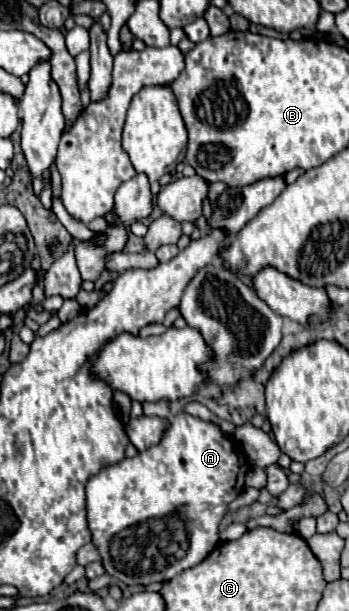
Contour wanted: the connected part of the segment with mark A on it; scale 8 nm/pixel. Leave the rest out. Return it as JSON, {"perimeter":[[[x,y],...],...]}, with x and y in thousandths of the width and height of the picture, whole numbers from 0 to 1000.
{"perimeter":[[[510,674],[504,681],[487,684],[481,691],[481,704],[476,710],[464,714],[464,720],[441,730],[430,730],[424,736],[413,740],[395,740],[384,750],[355,750],[350,756],[327,759],[327,763],[309,763],[309,766],[292,766],[275,779],[264,779],[246,792],[246,818],[252,818],[252,861],[258,861],[258,871],[264,871],[264,887],[281,894],[287,900],[287,910],[292,910],[292,920],[298,920],[298,930],[315,943],[338,946],[344,953],[355,956],[407,956],[407,959],[424,959],[436,953],[464,953],[464,949],[487,949],[499,946],[504,939],[516,939],[521,933],[539,933],[550,926],[562,926],[567,920],[579,920],[619,894],[625,894],[625,861],[630,861],[630,851],[642,848],[648,835],[653,835],[653,822],[665,822],[693,802],[699,802],[699,779],[705,773],[716,769],[716,759],[676,740],[688,736],[682,727],[648,714],[625,694],[613,691],[585,691],[562,681],[544,681],[533,674]]]}

